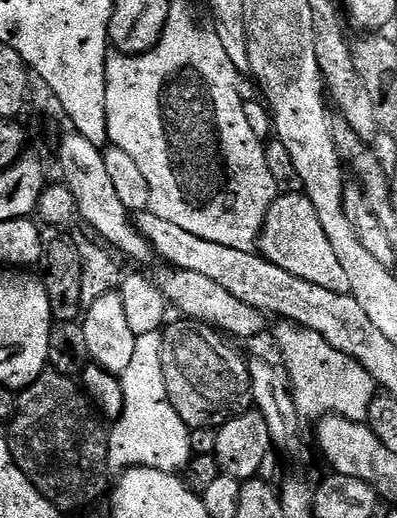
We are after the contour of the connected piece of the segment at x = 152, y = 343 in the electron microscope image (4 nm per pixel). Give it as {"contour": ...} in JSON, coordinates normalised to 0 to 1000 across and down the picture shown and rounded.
{"contour":[[[403,639],[345,647],[338,666],[338,689],[317,712],[317,720],[300,726],[312,761],[312,795],[300,809],[280,819],[272,832],[272,898],[275,903],[310,913],[325,902],[375,902],[401,909],[461,911],[474,900],[486,875],[479,867],[479,826],[448,805],[448,797],[428,782],[418,759],[418,728],[408,728],[408,647]]]}

